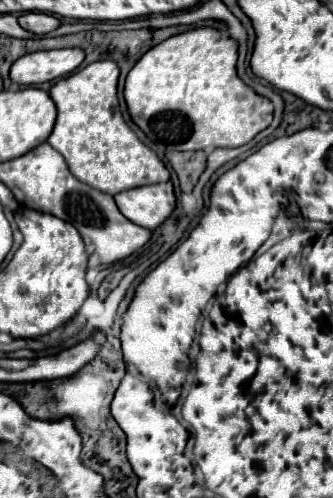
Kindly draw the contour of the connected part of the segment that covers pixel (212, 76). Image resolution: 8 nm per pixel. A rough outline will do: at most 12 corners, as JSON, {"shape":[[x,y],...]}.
{"shape":[[194,28],[128,72],[134,124],[168,150],[238,148],[272,102],[238,44]]}

